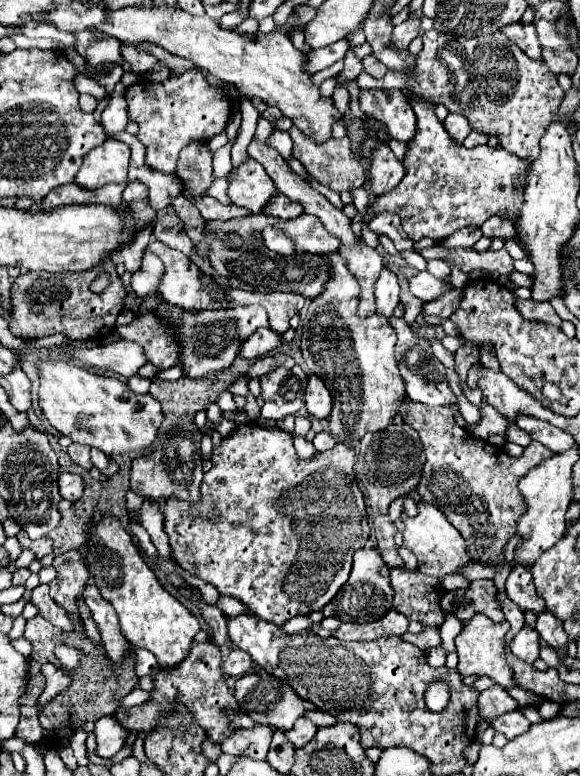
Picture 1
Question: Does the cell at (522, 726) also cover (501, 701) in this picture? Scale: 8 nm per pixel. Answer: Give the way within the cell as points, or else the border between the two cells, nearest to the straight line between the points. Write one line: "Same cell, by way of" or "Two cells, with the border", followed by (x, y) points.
Two cells, with the border (490, 723), (492, 721), (498, 720), (501, 716), (507, 715), (509, 712), (520, 709)

